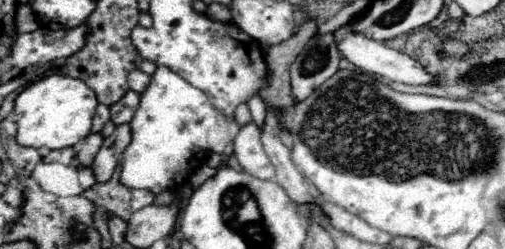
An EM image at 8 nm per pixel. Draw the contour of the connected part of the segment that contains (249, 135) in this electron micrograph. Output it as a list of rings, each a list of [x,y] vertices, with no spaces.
[[[251,122],[243,126],[235,138],[235,156],[241,164],[241,168],[261,180],[273,180],[275,168],[269,162],[263,144],[261,144],[261,132]]]

